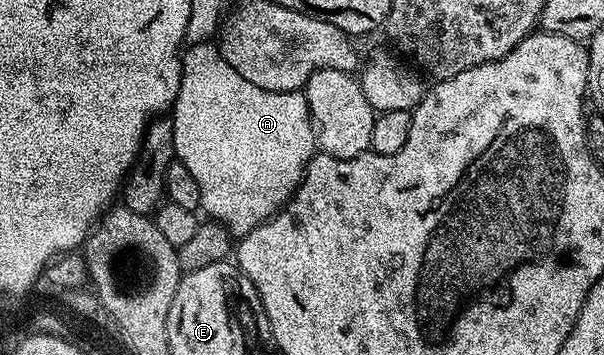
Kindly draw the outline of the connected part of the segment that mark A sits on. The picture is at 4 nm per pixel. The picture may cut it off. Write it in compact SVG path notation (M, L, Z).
M207 42L207 123L187 123L187 127L195 127L195 131L199 131L199 127L207 127L207 143L195 143L195 147L191 147L191 143L187 143L187 147L183 147L183 123L176 123L171 119L173 125L173 145L175 146L175 159L185 165L185 169L189 169L189 173L197 180L197 189L201 189L201 201L199 206L202 212L205 212L214 222L222 224L234 236L242 237L247 235L257 225L265 223L279 210L286 206L291 196L298 190L298 185L303 179L304 169L307 167L311 156L316 152L314 131L311 125L311 115L308 113L307 98L304 92L271 92L265 91L251 82L244 79L238 74L225 59L223 59L219 48L212 42Z

